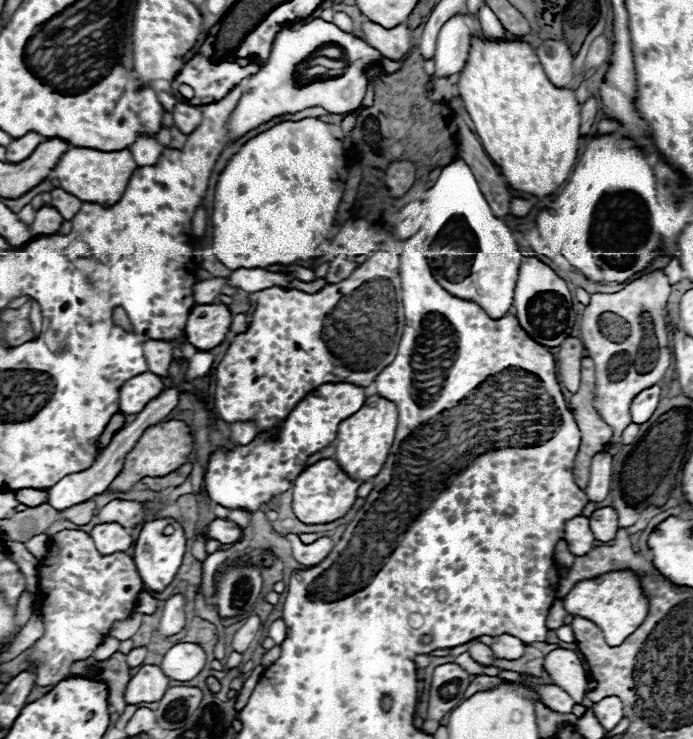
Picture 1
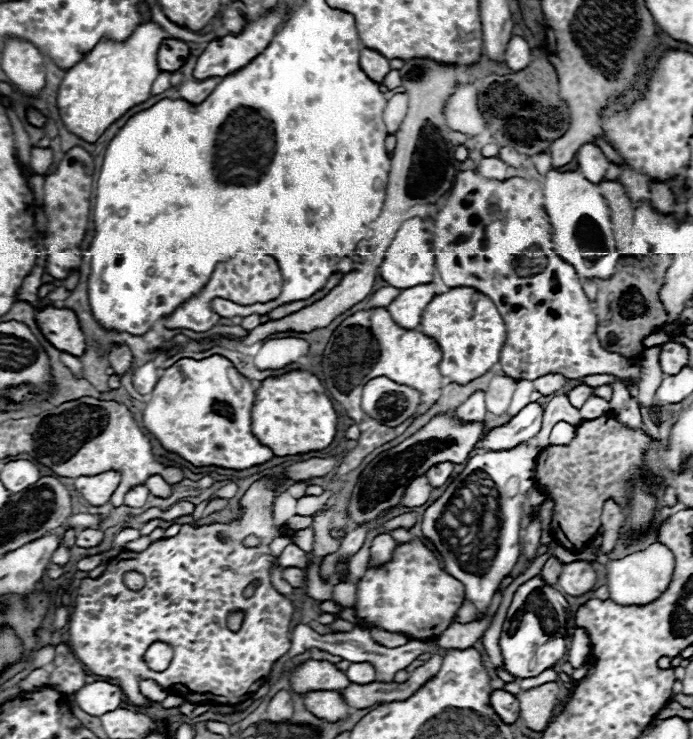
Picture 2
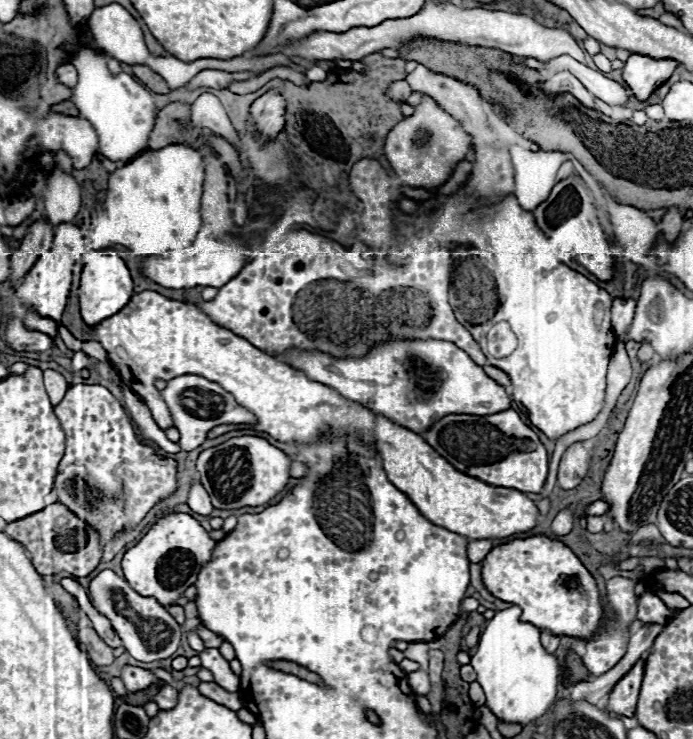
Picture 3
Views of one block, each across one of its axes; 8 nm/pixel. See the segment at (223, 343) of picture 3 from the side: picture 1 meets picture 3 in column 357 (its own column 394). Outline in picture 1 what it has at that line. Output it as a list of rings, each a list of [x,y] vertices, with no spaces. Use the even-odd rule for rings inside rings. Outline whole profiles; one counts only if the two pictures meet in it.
[[[368,396],[364,402],[364,408],[360,412],[348,416],[348,420],[340,422],[338,436],[336,436],[336,460],[342,466],[342,470],[356,480],[368,480],[374,478],[390,452],[390,446],[394,442],[394,432],[398,426],[398,410],[396,404],[390,400],[384,400],[382,396]]]

